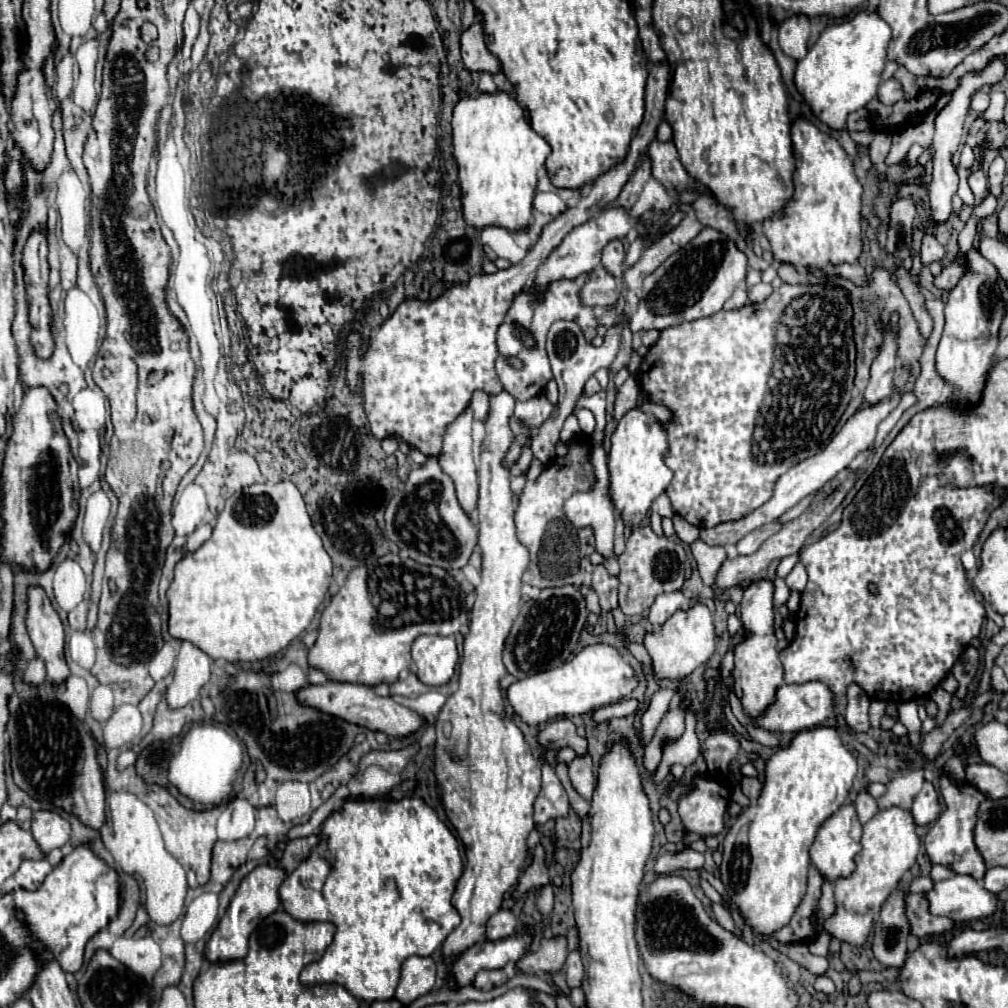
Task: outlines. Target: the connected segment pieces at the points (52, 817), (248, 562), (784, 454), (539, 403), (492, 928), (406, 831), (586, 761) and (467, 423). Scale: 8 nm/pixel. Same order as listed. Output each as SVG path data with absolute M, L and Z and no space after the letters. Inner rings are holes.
M34 811L32 815L32 835L44 853L54 847L62 847L70 839L70 823L56 811Z
M280 481L280 483L260 483L260 485L250 485L246 489L242 489L240 493L232 495L224 509L218 515L218 523L212 531L212 537L194 553L186 553L178 563L176 563L176 573L174 573L174 581L168 589L168 603L170 603L170 635L174 639L182 639L182 641L190 641L192 645L196 645L198 649L202 649L206 655L210 655L212 659L224 659L224 661L238 661L238 663L246 663L246 661L258 661L270 655L280 653L282 649L288 647L288 643L292 639L296 639L314 619L314 613L318 609L318 605L324 601L324 595L328 591L328 585L332 581L332 561L328 557L328 553L324 551L322 539L318 537L318 533L312 527L310 515L306 511L304 499L298 491L298 487L292 481Z
M782 285L780 289L774 289L772 295L762 301L760 305L752 303L742 309L734 311L722 311L714 317L696 319L690 323L682 323L678 327L670 327L660 331L658 341L648 349L644 355L644 361L638 367L636 377L646 379L646 395L650 401L664 405L672 413L672 421L664 423L666 435L668 435L668 453L664 457L664 463L668 469L672 469L674 479L668 485L666 493L670 497L672 509L676 515L684 517L688 523L702 527L716 527L724 521L736 521L746 517L746 513L752 513L754 509L762 507L766 501L770 501L774 493L774 485L786 469L794 467L800 459L804 459L804 453L812 457L820 451L820 447L828 441L830 433L834 431L838 419L842 417L850 397L852 397L852 381L854 381L854 339L852 339L852 307L848 301L848 293L842 289L830 289L822 285Z
M536 395L528 401L518 401L514 415L524 419L530 427L540 427L552 413L552 403L544 395Z
M500 909L498 913L494 913L488 923L486 923L486 937L496 941L496 939L504 939L510 937L516 931L518 919L512 913L512 909Z
M412 795L412 797L404 797L398 803L396 801L346 801L344 807L340 811L334 811L328 815L328 819L324 821L324 829L320 833L322 841L320 845L314 849L314 853L302 861L302 865L298 865L298 869L294 869L284 883L280 885L280 899L284 899L284 909L298 921L330 921L336 925L336 935L332 945L326 949L326 953L322 955L322 959L308 963L302 973L300 973L300 981L304 985L316 985L316 983L338 983L342 987L346 987L356 999L374 1003L374 1001L386 1001L394 997L394 989L398 985L400 979L400 965L404 959L418 955L418 957L430 957L446 939L446 935L460 923L460 915L458 911L452 907L450 899L452 893L456 889L456 881L462 875L462 857L458 851L458 841L452 835L452 831L438 819L438 815L434 813L432 807L428 807L420 797ZM330 841L334 841L334 849L330 849Z
M590 753L580 755L570 763L568 765L568 775L570 775L570 781L576 787L576 791L584 799L592 799L594 775L592 775L592 757L590 757Z
M470 407L448 425L443 437L442 453L438 457L440 467L452 477L456 495L462 509L470 515L478 499L478 477L472 453L472 413Z

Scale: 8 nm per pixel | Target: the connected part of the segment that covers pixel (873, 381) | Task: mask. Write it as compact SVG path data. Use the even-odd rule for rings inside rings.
M894 311L890 315L890 319L886 321L884 343L878 351L878 357L872 363L870 379L868 379L868 385L866 385L866 391L864 391L864 399L870 405L890 397L896 361L898 361L898 313Z

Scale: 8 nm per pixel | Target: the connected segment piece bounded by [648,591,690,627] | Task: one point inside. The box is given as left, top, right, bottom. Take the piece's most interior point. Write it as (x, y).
(667, 604)

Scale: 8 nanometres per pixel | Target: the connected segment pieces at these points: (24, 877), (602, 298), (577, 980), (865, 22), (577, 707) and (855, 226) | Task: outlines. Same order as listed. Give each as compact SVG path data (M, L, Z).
M40 859L40 861L24 861L24 863L20 865L20 869L16 871L14 879L16 879L16 883L18 883L22 889L26 889L26 891L36 891L36 889L42 885L44 877L46 877L50 871L52 871L52 867L50 867L50 863L48 863L46 859Z
M598 265L592 273L590 279L584 283L582 291L580 291L580 301L586 307L612 307L616 305L620 293L618 293L618 283L614 277L610 277L610 273L606 273L606 269L602 265Z
M572 951L566 959L566 983L570 989L580 987L582 985L582 977L584 977L584 967L580 961L580 953Z
M856 13L844 23L826 27L808 55L798 61L794 83L816 119L830 129L846 129L850 113L866 107L878 93L880 73L886 63L890 27L876 13Z
M588 645L572 661L566 661L556 669L514 681L506 691L506 699L526 725L536 727L562 715L586 715L602 705L630 695L634 687L634 671L616 649L608 645Z
M796 119L792 123L792 143L794 143L794 157L796 157L796 171L794 171L794 187L796 193L792 201L782 209L780 217L764 221L764 235L772 245L774 259L782 263L790 263L796 271L810 271L818 277L824 275L838 275L854 285L866 285L868 277L864 267L860 265L862 255L862 185L856 177L854 165L848 159L846 151L840 143L822 133L816 125L808 123L806 119Z

